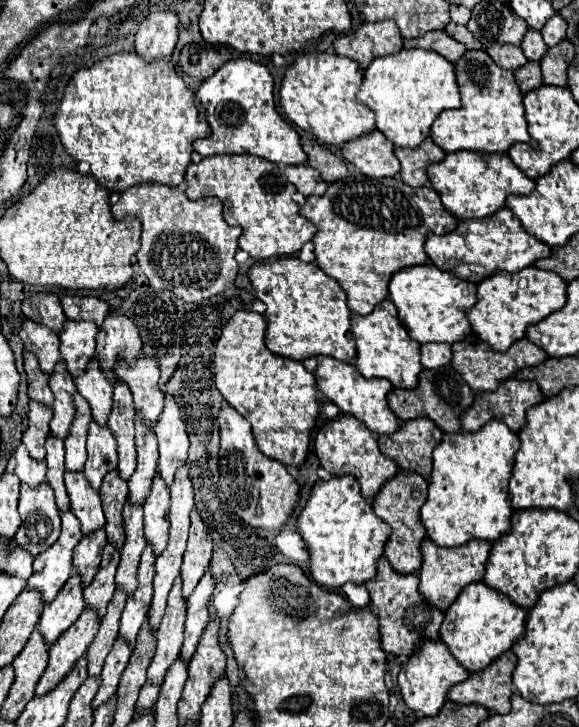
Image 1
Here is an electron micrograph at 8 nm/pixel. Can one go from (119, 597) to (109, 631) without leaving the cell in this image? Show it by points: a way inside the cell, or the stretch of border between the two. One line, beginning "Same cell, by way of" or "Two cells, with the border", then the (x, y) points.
Same cell, by way of (113, 615)

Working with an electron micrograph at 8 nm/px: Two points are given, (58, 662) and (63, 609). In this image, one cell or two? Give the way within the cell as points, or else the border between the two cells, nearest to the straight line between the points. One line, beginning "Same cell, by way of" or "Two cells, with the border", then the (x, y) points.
Two cells, with the border (50, 645), (69, 626), (72, 626), (77, 621), (77, 618), (84, 612), (86, 606)

